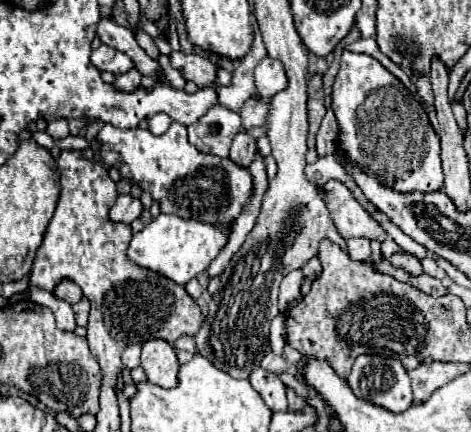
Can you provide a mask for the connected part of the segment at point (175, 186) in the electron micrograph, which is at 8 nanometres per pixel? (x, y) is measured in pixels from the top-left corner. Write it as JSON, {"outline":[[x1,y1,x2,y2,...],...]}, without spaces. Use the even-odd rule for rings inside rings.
{"outline":[[173,122,163,136,153,136,149,130,131,128,121,130,105,124,97,134,101,158,105,164,119,168,121,178,149,190,161,204,161,212,179,214,183,218,199,218,201,222,215,222,223,230,233,222,251,196,251,174,239,168,229,158,203,154,187,142,187,128]]}

